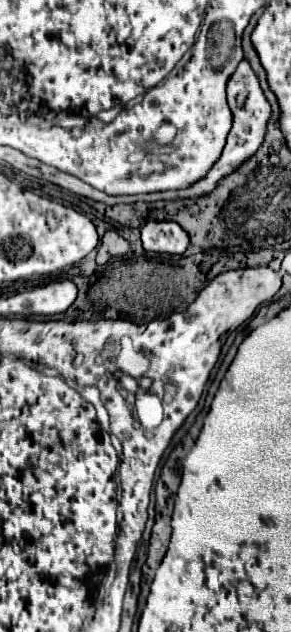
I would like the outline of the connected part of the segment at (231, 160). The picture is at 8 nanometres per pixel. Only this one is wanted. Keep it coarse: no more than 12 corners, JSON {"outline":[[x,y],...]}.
{"outline":[[247,60],[227,82],[233,128],[205,178],[183,190],[143,194],[175,200],[209,194],[263,142],[271,106]]}

